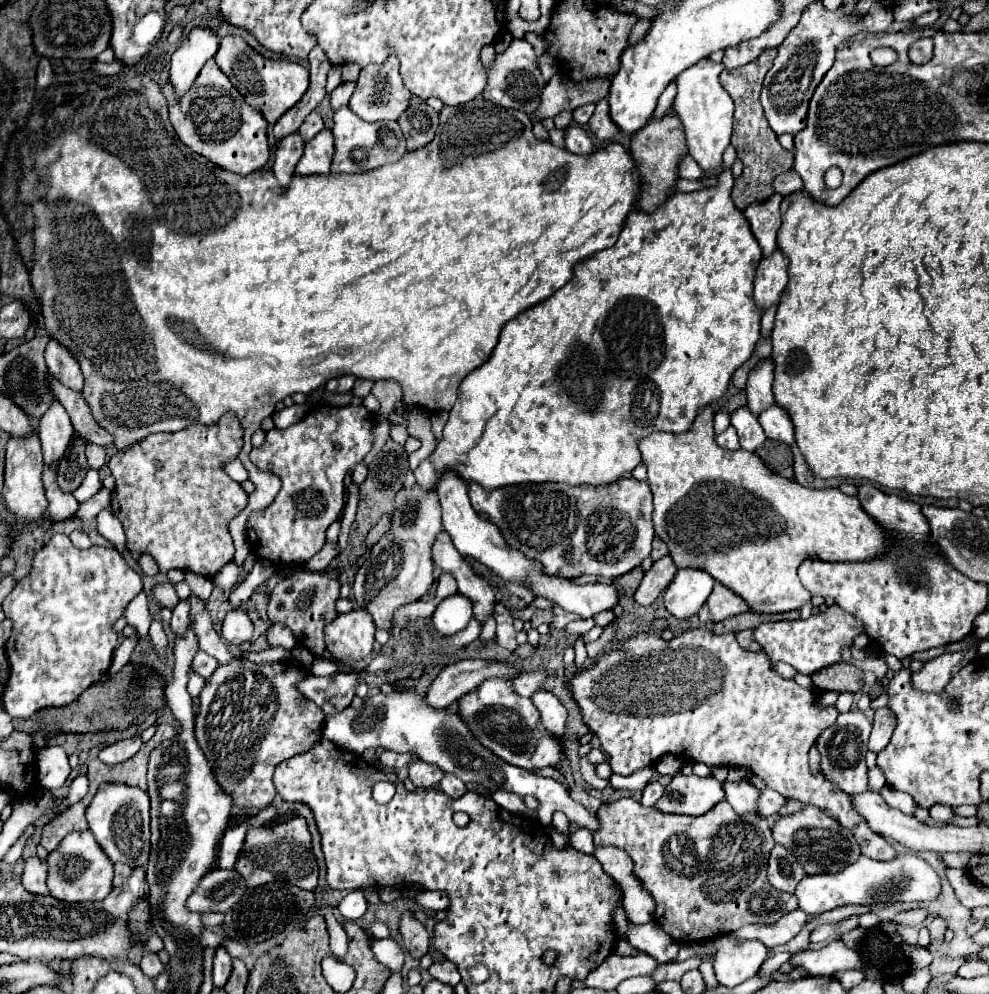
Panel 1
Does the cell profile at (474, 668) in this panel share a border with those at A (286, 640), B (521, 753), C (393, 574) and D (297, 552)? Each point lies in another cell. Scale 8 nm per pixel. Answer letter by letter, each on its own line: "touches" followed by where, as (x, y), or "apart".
A: apart
B: touches (482, 683)
C: apart
D: apart

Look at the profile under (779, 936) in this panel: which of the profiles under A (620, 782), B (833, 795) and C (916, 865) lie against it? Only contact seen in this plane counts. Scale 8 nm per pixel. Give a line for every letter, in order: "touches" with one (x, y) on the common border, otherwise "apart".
A: apart
B: apart
C: touches (803, 911)

